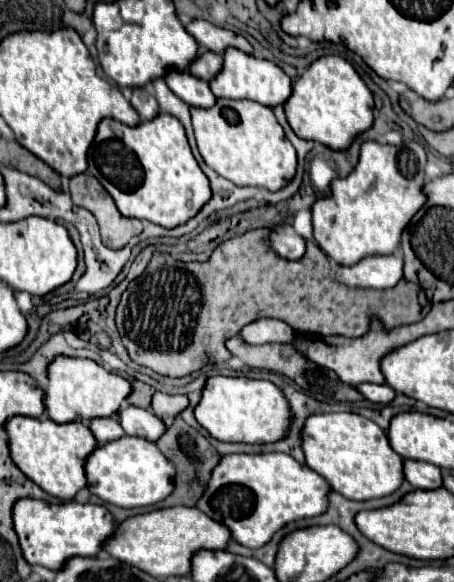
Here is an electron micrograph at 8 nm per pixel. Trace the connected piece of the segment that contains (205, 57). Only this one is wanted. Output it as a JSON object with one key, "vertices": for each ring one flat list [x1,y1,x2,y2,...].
{"vertices":[[201,52,197,60,189,66,189,72,205,82,213,80,219,74,219,68,223,68,223,56,215,52]]}

